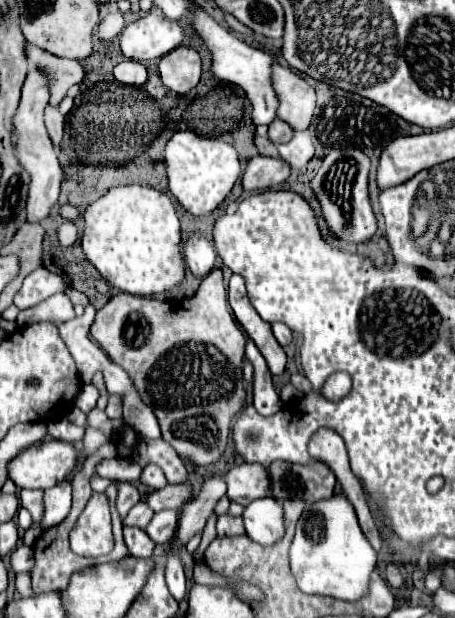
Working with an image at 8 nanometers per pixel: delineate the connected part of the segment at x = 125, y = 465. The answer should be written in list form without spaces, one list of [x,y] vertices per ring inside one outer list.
[[[112,458],[112,460],[100,460],[100,464],[96,466],[96,474],[108,480],[124,480],[124,482],[138,482],[140,478],[140,464],[136,464],[134,460],[120,460],[120,458]]]

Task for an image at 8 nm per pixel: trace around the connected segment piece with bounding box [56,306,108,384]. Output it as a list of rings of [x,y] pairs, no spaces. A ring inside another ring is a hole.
[[[86,306],[81,316],[56,324],[78,366],[84,384],[90,384],[94,374],[102,370],[102,366],[108,362],[108,356],[102,352],[102,348],[90,340],[90,326],[94,322],[94,314],[94,306]]]

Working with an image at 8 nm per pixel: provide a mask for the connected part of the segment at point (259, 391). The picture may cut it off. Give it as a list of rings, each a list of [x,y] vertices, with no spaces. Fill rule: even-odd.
[[[248,340],[246,344],[246,358],[254,366],[254,408],[262,416],[272,416],[282,408],[282,400],[274,390],[272,374],[266,366],[266,360],[252,340]]]

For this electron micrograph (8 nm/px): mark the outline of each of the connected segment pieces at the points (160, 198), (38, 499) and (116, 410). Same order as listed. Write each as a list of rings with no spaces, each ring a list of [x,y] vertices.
[[[144,186],[110,188],[102,198],[86,206],[82,228],[82,252],[110,286],[128,294],[158,296],[174,290],[184,280],[184,258],[180,250],[182,228],[174,204],[166,194]]]
[[[22,490],[20,492],[20,502],[32,514],[32,520],[36,524],[40,524],[42,516],[44,516],[44,500],[42,500],[42,496],[44,496],[44,492],[40,492],[40,490]]]
[[[110,396],[110,398],[108,398],[106,416],[108,416],[110,420],[118,420],[118,418],[122,418],[122,404],[120,404],[120,398],[118,398],[118,396]]]

